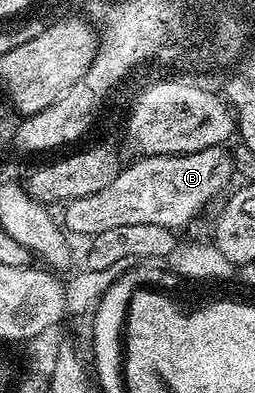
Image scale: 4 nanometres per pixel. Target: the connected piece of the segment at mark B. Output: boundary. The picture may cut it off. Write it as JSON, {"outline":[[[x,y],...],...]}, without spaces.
{"outline":[[[223,146],[192,154],[139,156],[128,161],[119,175],[101,192],[66,203],[61,222],[72,235],[94,236],[125,224],[161,224],[178,231],[203,214],[202,210],[222,192],[233,177],[232,155]]]}

